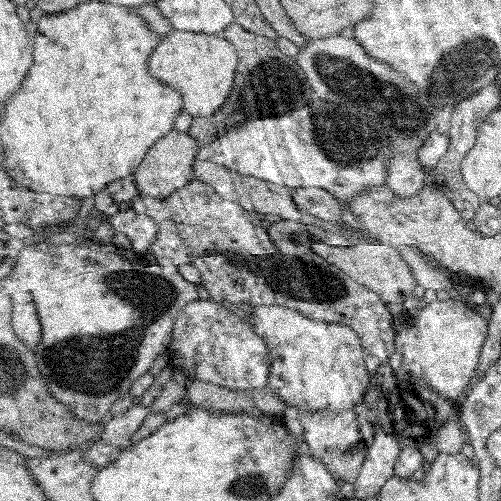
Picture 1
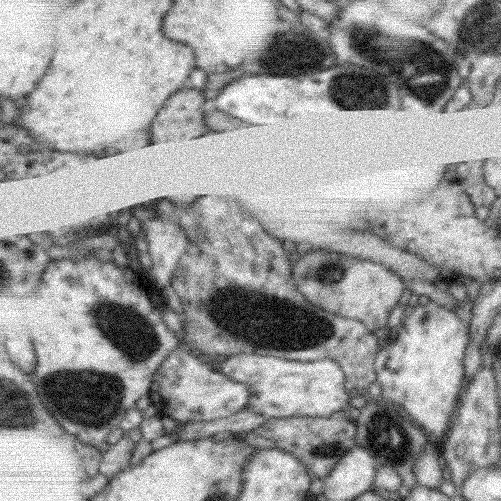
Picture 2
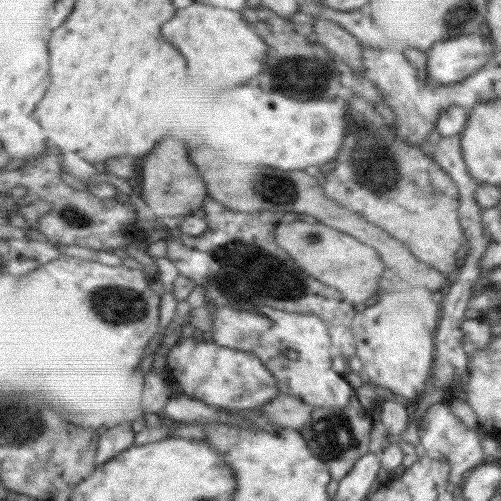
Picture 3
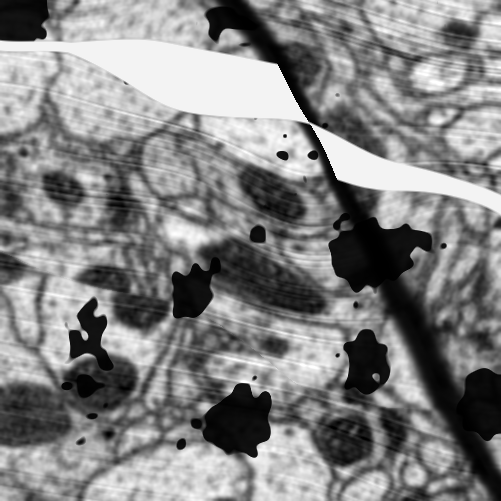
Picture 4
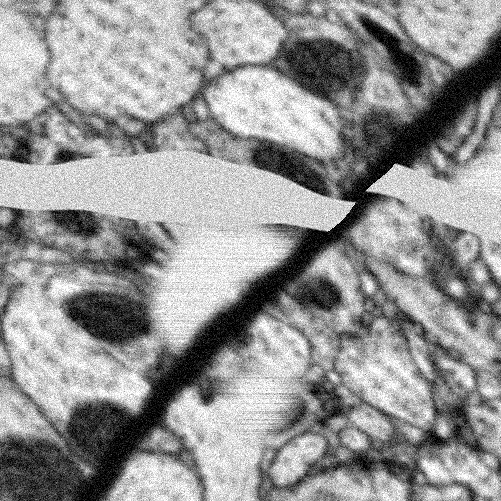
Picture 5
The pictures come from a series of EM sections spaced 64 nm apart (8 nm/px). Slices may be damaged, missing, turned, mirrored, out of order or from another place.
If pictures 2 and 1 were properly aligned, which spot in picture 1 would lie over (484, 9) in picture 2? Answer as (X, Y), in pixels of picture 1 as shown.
(465, 50)

